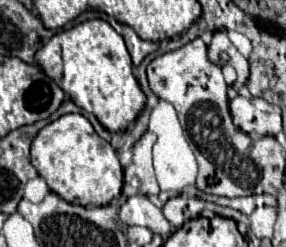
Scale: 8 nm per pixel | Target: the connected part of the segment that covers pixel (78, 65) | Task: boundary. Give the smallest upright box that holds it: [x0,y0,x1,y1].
[35,19,145,131]

